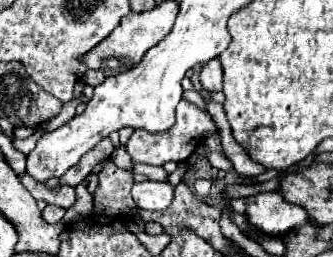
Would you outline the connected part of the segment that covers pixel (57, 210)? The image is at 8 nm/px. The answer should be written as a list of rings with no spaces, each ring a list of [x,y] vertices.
[[[47,205],[47,207],[43,209],[43,219],[45,219],[47,223],[59,223],[59,221],[65,217],[65,211],[67,211],[67,209],[63,209],[63,207]]]

